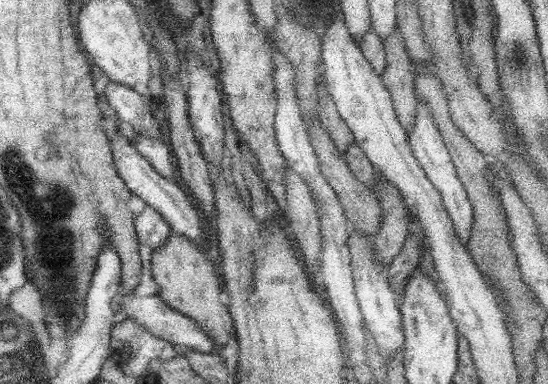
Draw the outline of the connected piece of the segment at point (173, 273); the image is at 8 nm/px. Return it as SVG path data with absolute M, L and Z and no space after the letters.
M145 205L145 209L135 217L134 231L138 244L149 246L149 250L153 250L150 270L158 297L207 333L207 337L215 343L215 350L211 354L217 355L229 340L232 321L226 305L219 301L222 284L219 275L213 269L213 259L184 236L170 236L169 225L150 206Z

